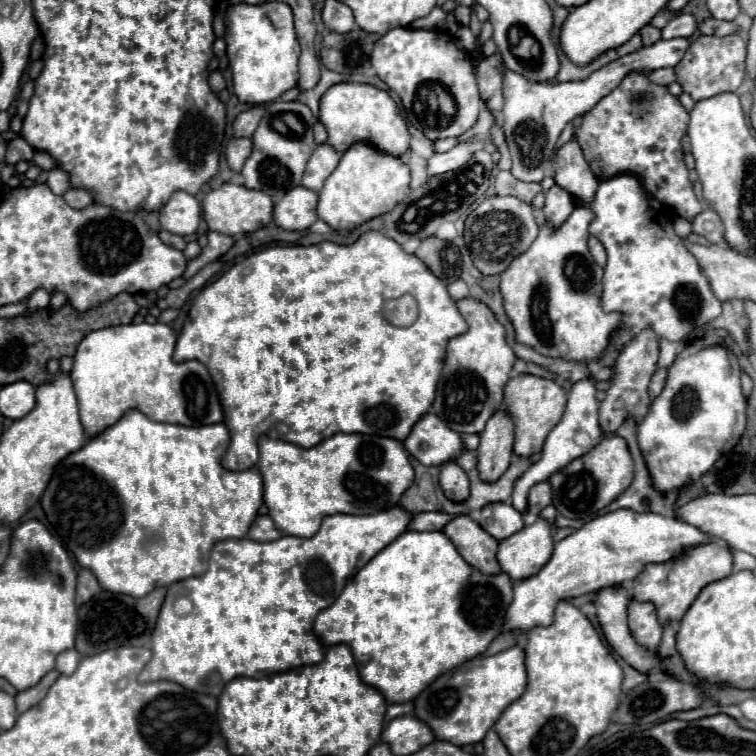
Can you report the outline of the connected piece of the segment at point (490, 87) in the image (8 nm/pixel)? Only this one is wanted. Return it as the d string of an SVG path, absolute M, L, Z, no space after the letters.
M496 54L484 58L478 64L476 80L478 80L480 98L484 100L484 104L492 112L500 112L504 104L502 100L502 58L498 58Z

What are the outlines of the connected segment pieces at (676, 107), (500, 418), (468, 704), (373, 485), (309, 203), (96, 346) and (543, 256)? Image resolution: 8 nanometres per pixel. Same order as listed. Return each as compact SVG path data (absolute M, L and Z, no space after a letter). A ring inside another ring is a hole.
M630 72L624 76L620 86L612 90L608 96L604 96L592 110L588 110L582 116L580 128L574 130L574 140L580 144L582 154L592 170L592 174L598 180L612 178L616 174L636 174L640 176L644 188L648 190L650 196L660 200L666 206L672 206L678 216L692 220L702 208L706 208L694 194L692 182L688 178L688 168L684 166L684 152L682 152L682 136L686 134L686 124L688 124L688 112L680 104L678 96L672 96L668 92L668 86L660 86L650 82L648 72Z
M500 408L486 422L484 432L480 434L478 472L482 480L494 482L506 472L512 458L512 444L514 444L514 422L510 414L504 408Z
M516 644L494 656L468 660L456 670L442 674L414 700L414 716L426 722L438 740L450 740L458 746L476 744L494 726L504 708L518 700L524 690L524 650Z
M334 434L312 448L300 448L284 440L272 440L260 436L260 460L258 470L264 478L264 502L268 516L274 520L276 528L282 534L290 536L314 536L322 516L334 512L346 514L370 514L392 508L398 504L404 490L410 488L414 480L414 470L408 460L408 452L400 440L390 440L382 436L364 436L364 434Z
M304 186L288 190L274 206L274 222L284 230L308 230L316 220L318 194Z
M142 322L142 324L128 324L128 326L102 328L102 330L94 330L94 332L90 332L90 336L86 336L86 338L82 340L82 344L78 346L78 352L74 354L74 366L72 366L70 376L72 376L74 390L76 390L76 398L78 398L80 420L82 420L82 426L84 426L84 430L86 430L88 436L94 436L94 432L102 432L102 428L114 424L114 420L118 420L118 416L122 416L122 412L128 412L128 410L140 410L140 412L144 412L144 414L146 414L150 420L154 420L154 422L168 422L168 424L182 424L182 426L218 424L218 422L224 420L224 410L222 410L222 404L220 404L220 398L218 398L214 380L212 380L208 368L206 368L202 362L180 362L180 364L176 364L176 362L172 360L174 344L176 344L176 334L174 334L172 326L162 324L162 322L156 322L156 324Z
M576 206L562 226L554 228L546 222L540 224L540 232L530 248L514 258L514 262L500 274L500 290L504 296L504 310L514 324L516 340L532 346L544 356L566 356L566 360L598 360L608 346L610 332L622 322L622 316L602 310L602 268L588 252L588 224L594 218L588 206Z

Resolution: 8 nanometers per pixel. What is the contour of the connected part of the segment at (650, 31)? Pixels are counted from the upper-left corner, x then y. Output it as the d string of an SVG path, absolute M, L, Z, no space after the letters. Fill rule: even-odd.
M646 24L646 26L640 30L640 34L642 34L642 40L644 40L646 46L650 46L650 44L654 44L654 42L660 40L660 30L654 28L652 24Z

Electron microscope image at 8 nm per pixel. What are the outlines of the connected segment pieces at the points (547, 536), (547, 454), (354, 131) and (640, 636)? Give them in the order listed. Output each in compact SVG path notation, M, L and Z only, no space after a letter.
M538 518L532 526L524 526L498 546L500 568L512 582L534 576L552 556L552 526L548 520Z
M588 376L584 380L578 380L572 384L570 392L568 392L568 404L566 404L566 412L562 416L562 420L550 430L550 434L546 436L544 442L544 450L542 450L542 458L538 462L534 462L516 482L514 482L514 492L512 492L512 506L518 512L526 512L528 508L528 490L538 484L538 480L548 480L554 472L562 470L566 464L570 464L570 460L576 460L578 456L584 456L586 452L590 452L590 448L594 448L600 440L602 440L604 432L598 424L598 400L596 400L596 378Z
M340 82L330 86L320 98L318 120L328 130L328 144L340 154L356 142L374 144L378 150L390 152L392 156L402 156L410 148L410 132L396 102L386 90L380 90L372 84Z
M632 600L628 606L628 624L634 640L650 650L656 650L662 640L662 626L656 618L652 602Z

